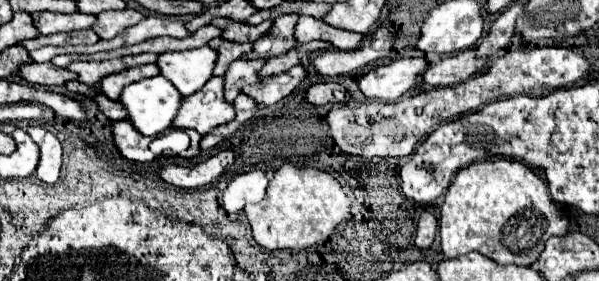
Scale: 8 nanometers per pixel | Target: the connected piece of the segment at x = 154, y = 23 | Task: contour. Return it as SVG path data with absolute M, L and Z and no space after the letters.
M146 16L140 24L126 28L118 36L110 40L100 40L94 46L74 46L74 52L78 54L94 54L94 52L104 52L104 50L114 50L122 46L132 46L140 44L144 40L156 38L156 36L174 36L174 38L186 38L190 32L186 30L184 20L168 18L168 16Z

